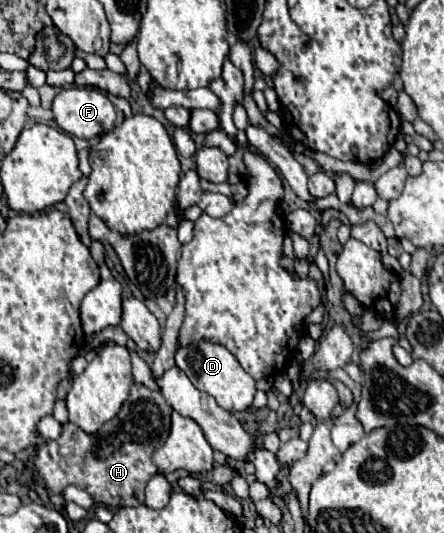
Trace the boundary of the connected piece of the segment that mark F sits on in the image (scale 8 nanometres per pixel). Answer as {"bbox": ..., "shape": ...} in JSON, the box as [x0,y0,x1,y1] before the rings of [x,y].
{"bbox":[52,86,116,138],"shape":[[[68,86],[52,100],[54,122],[78,138],[94,138],[112,130],[116,112],[112,102],[96,88]]]}

